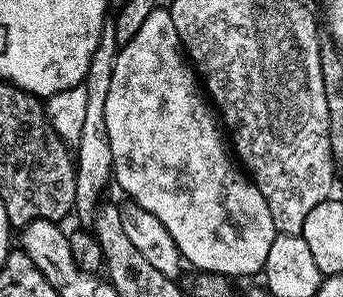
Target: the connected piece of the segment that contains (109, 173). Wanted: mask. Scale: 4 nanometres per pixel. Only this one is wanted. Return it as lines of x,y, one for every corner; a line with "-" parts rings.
108,16
102,24
100,42
93,51
89,63
88,74
83,80
87,91
87,107
84,110
84,126
80,129
80,138
76,145
76,198
74,212
83,220
83,225
93,225
94,215
98,213
100,199
98,191
107,183
111,183
114,175
112,162
112,142
108,142
108,122
104,120
104,105
108,100
109,87
112,86
112,70
114,59
120,45
116,42
113,17

